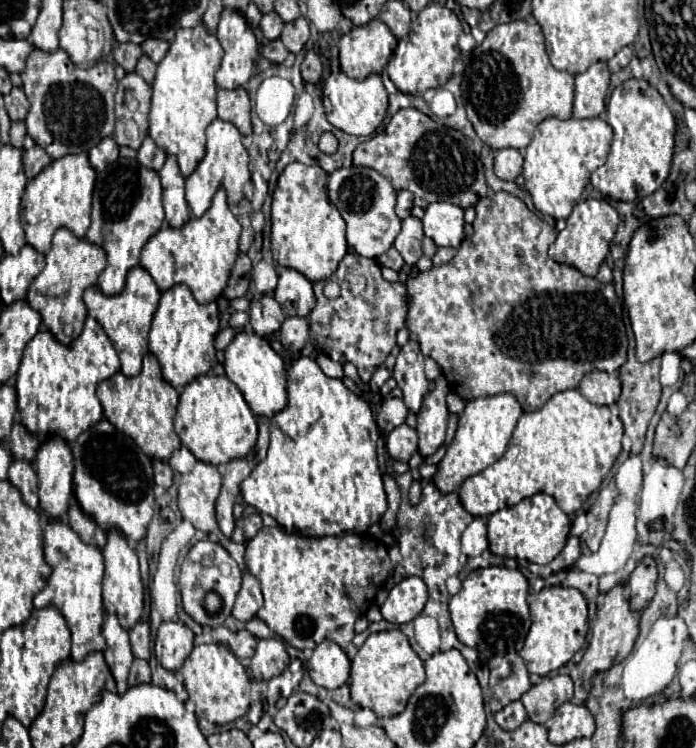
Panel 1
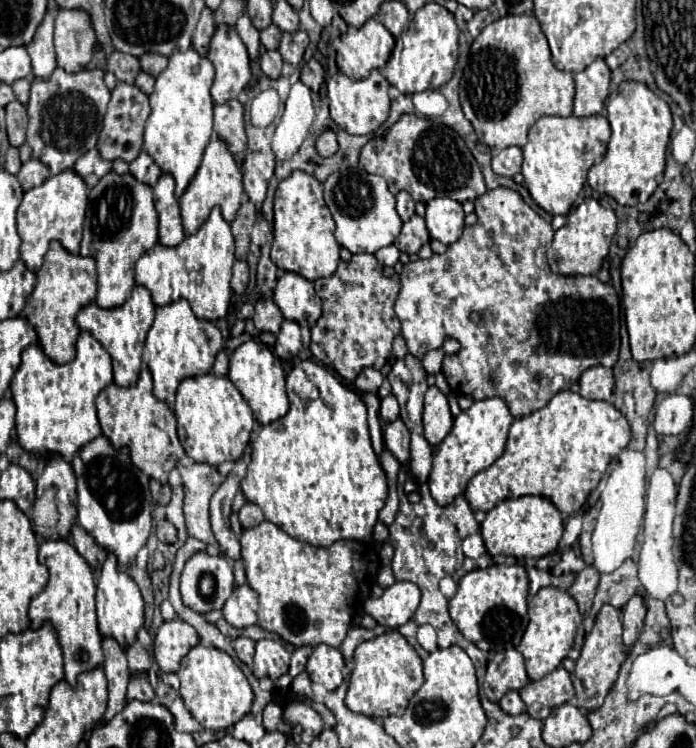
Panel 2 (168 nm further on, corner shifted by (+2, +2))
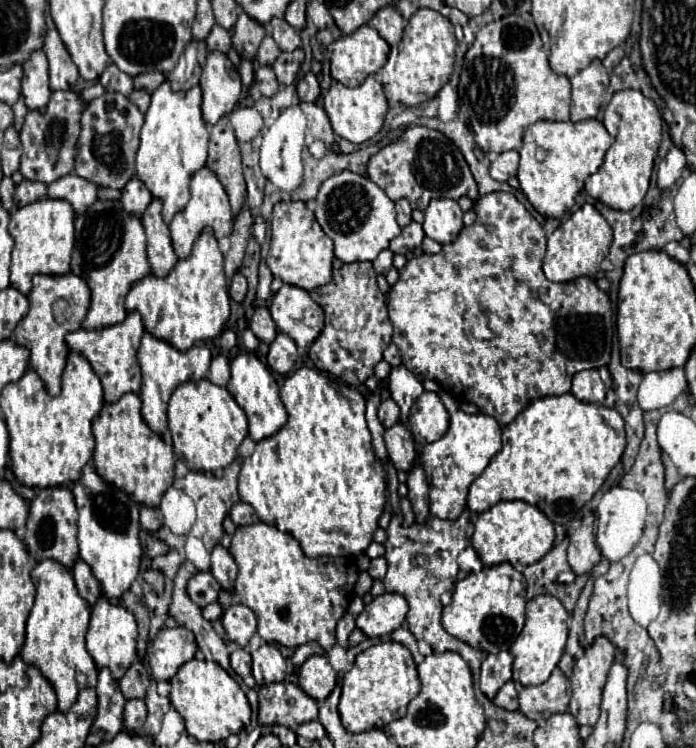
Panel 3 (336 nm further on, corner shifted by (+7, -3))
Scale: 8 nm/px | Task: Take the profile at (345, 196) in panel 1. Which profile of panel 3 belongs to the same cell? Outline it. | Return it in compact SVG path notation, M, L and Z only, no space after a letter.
M340 172L330 176L318 190L316 196L316 220L322 230L334 242L334 254L342 262L362 262L374 260L384 248L388 248L390 240L400 234L400 226L396 224L394 202L384 194L380 186L368 180L362 174Z

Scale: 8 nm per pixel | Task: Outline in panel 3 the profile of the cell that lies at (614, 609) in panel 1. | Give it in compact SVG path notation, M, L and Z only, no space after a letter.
M600 634L582 654L582 658L576 660L574 664L574 672L572 672L572 700L570 700L570 714L576 718L578 724L584 726L594 726L598 716L600 716L600 702L602 702L602 692L604 692L604 682L608 676L608 670L614 662L616 656L616 646L604 636Z

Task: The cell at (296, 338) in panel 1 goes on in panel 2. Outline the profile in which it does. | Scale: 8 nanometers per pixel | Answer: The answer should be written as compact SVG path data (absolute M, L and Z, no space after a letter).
M283 321L281 331L277 333L275 355L281 359L297 357L301 351L301 329L295 321Z

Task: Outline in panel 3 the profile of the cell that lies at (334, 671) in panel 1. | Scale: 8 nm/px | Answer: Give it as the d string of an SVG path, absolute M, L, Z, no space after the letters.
M314 654L300 666L298 684L314 700L324 700L336 686L336 672L326 656Z

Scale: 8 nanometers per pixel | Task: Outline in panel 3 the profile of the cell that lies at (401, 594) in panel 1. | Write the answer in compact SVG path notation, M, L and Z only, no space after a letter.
M386 592L376 596L356 618L356 626L368 636L386 636L402 626L408 614L408 600L402 594Z

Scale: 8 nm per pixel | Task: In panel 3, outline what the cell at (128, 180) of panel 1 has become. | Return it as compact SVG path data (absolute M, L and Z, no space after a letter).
M96 200L84 214L76 218L72 272L88 282L94 296L82 326L94 330L122 322L126 318L124 300L128 294L128 286L132 286L136 278L144 278L144 274L150 274L142 220L128 214L122 208L120 200Z

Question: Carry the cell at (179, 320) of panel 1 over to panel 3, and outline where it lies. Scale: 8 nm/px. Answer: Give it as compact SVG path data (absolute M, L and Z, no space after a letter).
M146 332L142 336L142 344L138 348L138 362L140 362L140 368L142 368L142 392L140 392L142 416L154 432L158 432L162 436L168 434L166 406L168 406L172 390L180 382L192 382L192 380L204 378L208 374L210 360L212 360L212 354L210 354L210 348L206 344L194 344L190 350L180 352L170 342L160 340L150 332Z

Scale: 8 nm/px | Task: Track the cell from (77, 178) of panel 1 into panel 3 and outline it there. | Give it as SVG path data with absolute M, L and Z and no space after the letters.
M40 198L12 212L8 232L16 244L12 250L10 284L16 286L22 294L30 292L34 274L70 272L70 256L74 248L74 216L76 214L72 204L56 198Z

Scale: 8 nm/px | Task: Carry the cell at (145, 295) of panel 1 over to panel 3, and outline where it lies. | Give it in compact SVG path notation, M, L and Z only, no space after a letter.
M136 310L128 312L126 320L114 326L98 328L98 330L74 330L66 334L68 348L74 352L82 352L88 362L92 364L94 372L98 374L102 386L104 386L104 400L106 402L116 402L122 394L128 392L140 392L140 366L136 362L136 352L140 346L140 338L144 334L144 324L142 318Z

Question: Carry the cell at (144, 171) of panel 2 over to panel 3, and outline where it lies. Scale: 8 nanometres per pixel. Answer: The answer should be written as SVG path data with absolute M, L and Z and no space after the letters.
M132 178L132 180L124 186L122 198L120 198L124 210L128 210L128 212L134 214L134 216L142 216L142 212L144 212L146 206L150 204L150 200L152 200L150 190L148 190L148 188L144 186L144 182L138 180L138 178Z

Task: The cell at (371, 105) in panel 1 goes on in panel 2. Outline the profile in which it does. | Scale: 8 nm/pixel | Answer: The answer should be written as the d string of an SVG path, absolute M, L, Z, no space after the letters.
M373 69L369 77L365 79L349 79L343 73L337 73L329 79L327 83L327 97L329 97L329 109L331 109L331 119L347 133L351 135L371 135L375 133L389 117L389 107L391 99L387 95L389 83L387 79Z

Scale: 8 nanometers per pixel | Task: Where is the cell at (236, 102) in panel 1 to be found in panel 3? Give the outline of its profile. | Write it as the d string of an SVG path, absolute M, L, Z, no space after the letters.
M222 116L212 126L206 164L220 178L222 186L226 188L226 192L230 196L232 212L238 214L244 206L246 184L244 184L244 176L242 176L242 156L240 156L238 140L236 140L234 128L232 128L228 116Z

